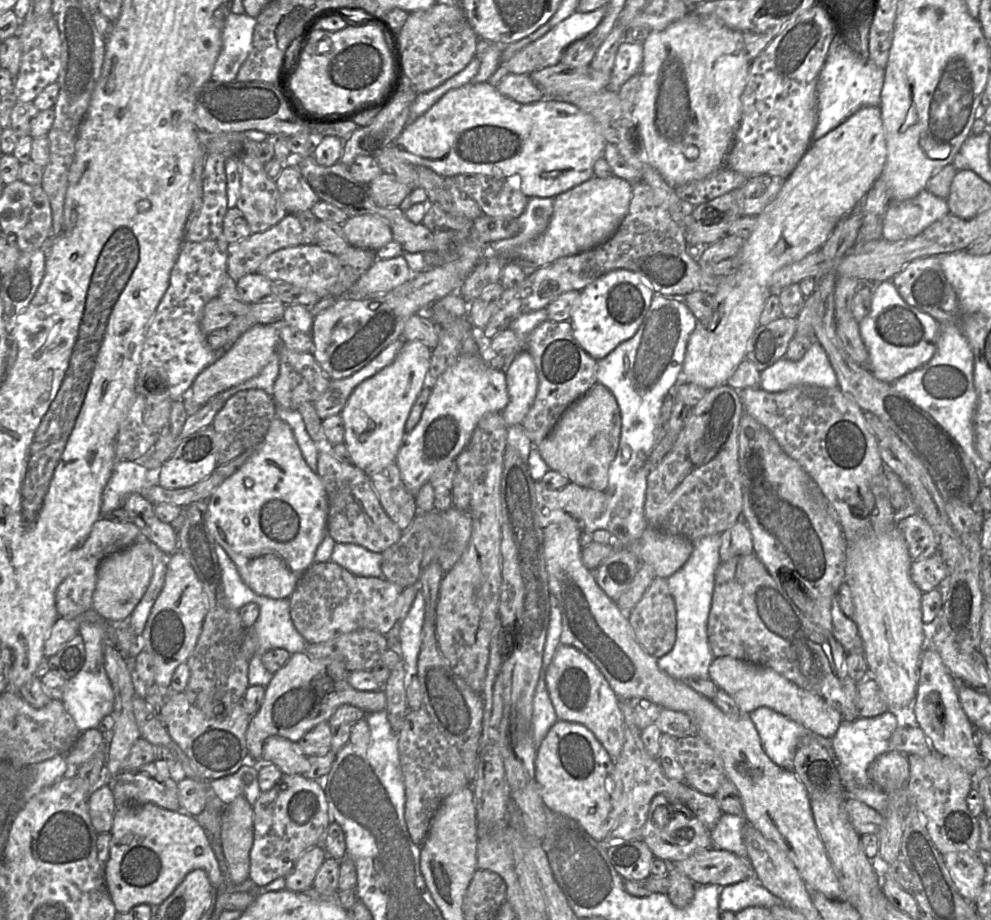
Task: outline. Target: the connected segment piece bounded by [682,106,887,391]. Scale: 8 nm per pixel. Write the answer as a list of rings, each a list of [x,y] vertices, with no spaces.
[[[863,107],[821,138],[812,141],[792,173],[785,178],[776,196],[759,215],[754,231],[745,239],[737,270],[722,277],[713,292],[715,310],[707,322],[699,322],[691,334],[682,370],[682,381],[697,384],[707,391],[727,383],[739,363],[746,358],[748,341],[760,325],[760,315],[772,294],[772,275],[784,266],[800,261],[820,250],[839,221],[862,203],[875,180],[881,176],[887,157],[886,139],[880,107]]]

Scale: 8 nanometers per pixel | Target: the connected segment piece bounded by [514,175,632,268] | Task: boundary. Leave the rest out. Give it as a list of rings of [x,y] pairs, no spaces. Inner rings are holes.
[[[595,175],[589,180],[554,197],[553,213],[546,230],[531,242],[517,249],[517,260],[521,266],[540,268],[555,260],[592,249],[610,239],[628,213],[632,198],[632,184],[616,175],[599,178]]]

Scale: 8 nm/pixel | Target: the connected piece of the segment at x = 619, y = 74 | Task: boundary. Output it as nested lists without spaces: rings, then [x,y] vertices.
[[[622,42],[616,54],[610,82],[605,89],[618,91],[625,82],[640,72],[642,62],[642,44]]]

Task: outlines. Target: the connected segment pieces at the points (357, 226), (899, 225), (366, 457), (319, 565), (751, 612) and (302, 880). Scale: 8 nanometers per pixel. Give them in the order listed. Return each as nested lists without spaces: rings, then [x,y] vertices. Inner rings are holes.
[[[376,214],[349,217],[342,229],[350,245],[365,250],[377,251],[393,239],[389,224]]]
[[[927,189],[907,200],[891,200],[884,216],[881,239],[897,242],[915,237],[948,213],[946,200]]]
[[[405,341],[395,360],[352,392],[340,415],[344,424],[344,443],[352,464],[367,474],[378,472],[396,461],[403,444],[410,411],[429,382],[432,350],[421,341]]]
[[[331,560],[314,562],[289,597],[290,615],[307,644],[326,642],[359,629],[385,635],[399,619],[396,602],[402,590],[385,578],[357,576]]]
[[[754,553],[720,562],[708,616],[707,637],[715,658],[729,656],[771,668],[800,688],[823,697],[841,713],[842,722],[858,719],[855,707],[857,682],[847,674],[843,646],[797,607]],[[808,641],[830,645],[834,655],[833,668],[827,658],[827,649],[825,653],[820,645],[812,649]]]
[[[316,845],[305,851],[285,875],[286,889],[304,892],[313,886],[316,873],[327,854],[322,845]]]

